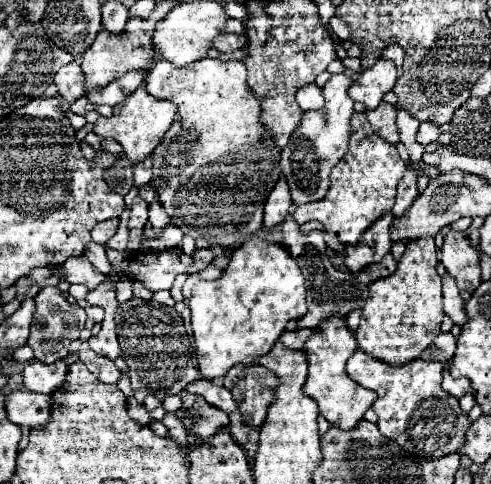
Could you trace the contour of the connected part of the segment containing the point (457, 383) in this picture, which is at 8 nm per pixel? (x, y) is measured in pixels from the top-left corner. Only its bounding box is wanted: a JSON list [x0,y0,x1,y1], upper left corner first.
[443,372,471,398]

